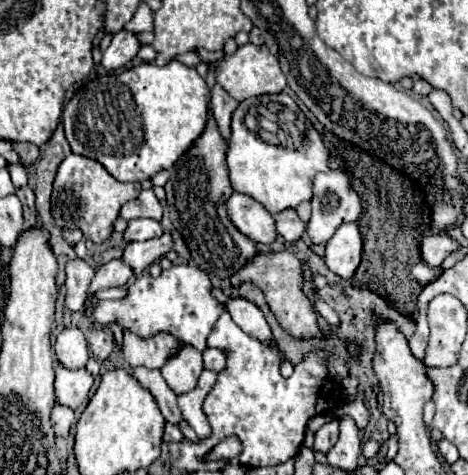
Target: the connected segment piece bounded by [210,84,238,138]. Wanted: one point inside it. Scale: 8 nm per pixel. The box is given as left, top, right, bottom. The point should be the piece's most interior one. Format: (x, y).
(223, 104)

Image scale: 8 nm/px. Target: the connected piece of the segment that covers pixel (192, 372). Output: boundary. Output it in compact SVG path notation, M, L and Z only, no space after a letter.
M182 344L182 350L162 366L162 376L166 384L174 390L174 394L188 394L198 386L198 378L202 374L202 354L192 346Z

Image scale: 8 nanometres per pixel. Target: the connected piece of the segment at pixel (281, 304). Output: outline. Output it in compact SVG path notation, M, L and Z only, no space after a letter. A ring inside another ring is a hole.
M284 250L284 252L258 252L236 274L230 276L230 282L234 288L238 288L242 282L252 282L252 284L260 286L270 310L274 312L280 326L288 334L292 334L296 338L312 338L312 336L322 334L318 324L316 324L316 314L312 308L312 302L302 292L300 260L292 252L288 252L288 250Z

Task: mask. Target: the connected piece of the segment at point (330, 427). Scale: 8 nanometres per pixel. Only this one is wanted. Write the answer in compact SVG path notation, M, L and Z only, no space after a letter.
M328 422L314 434L314 450L328 454L328 450L336 444L338 440L338 422Z

